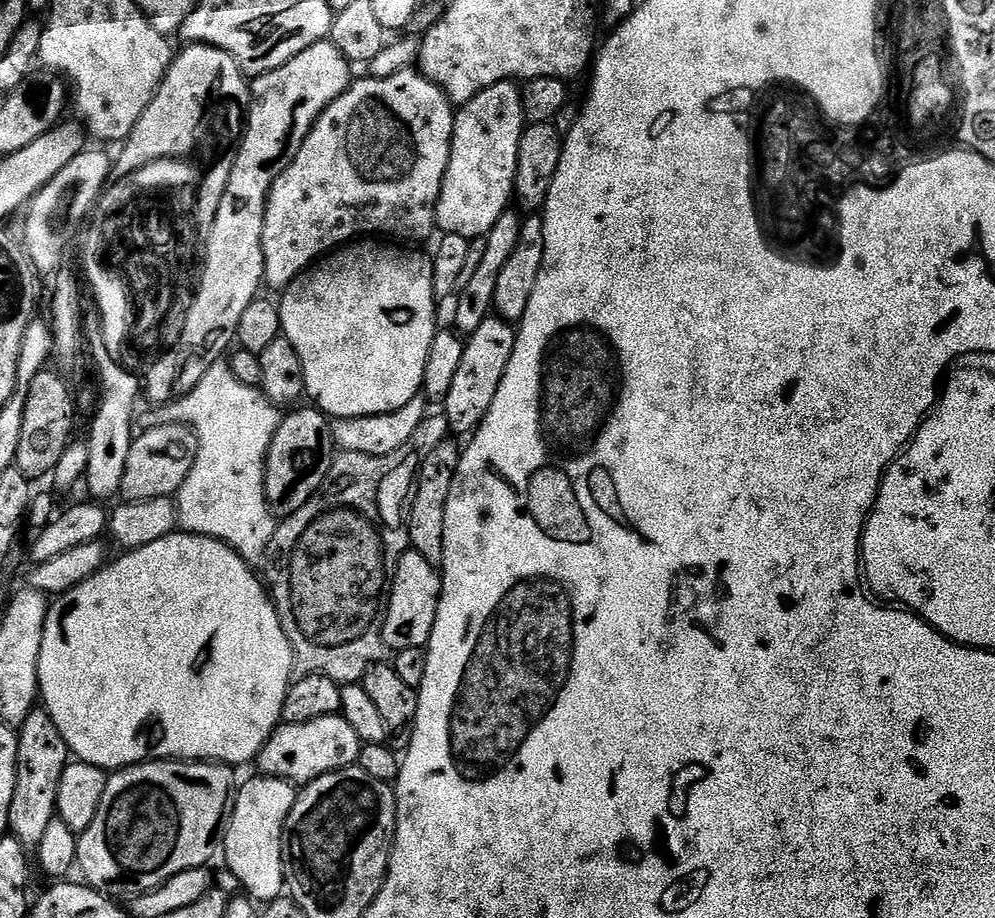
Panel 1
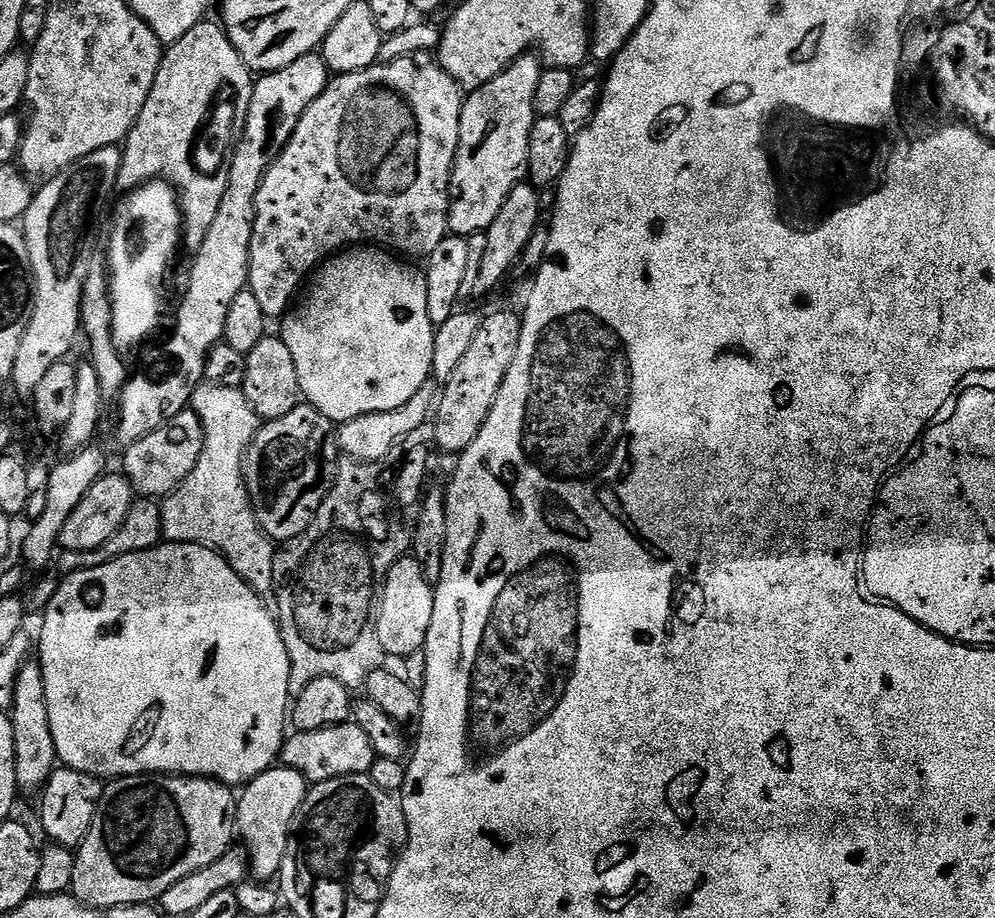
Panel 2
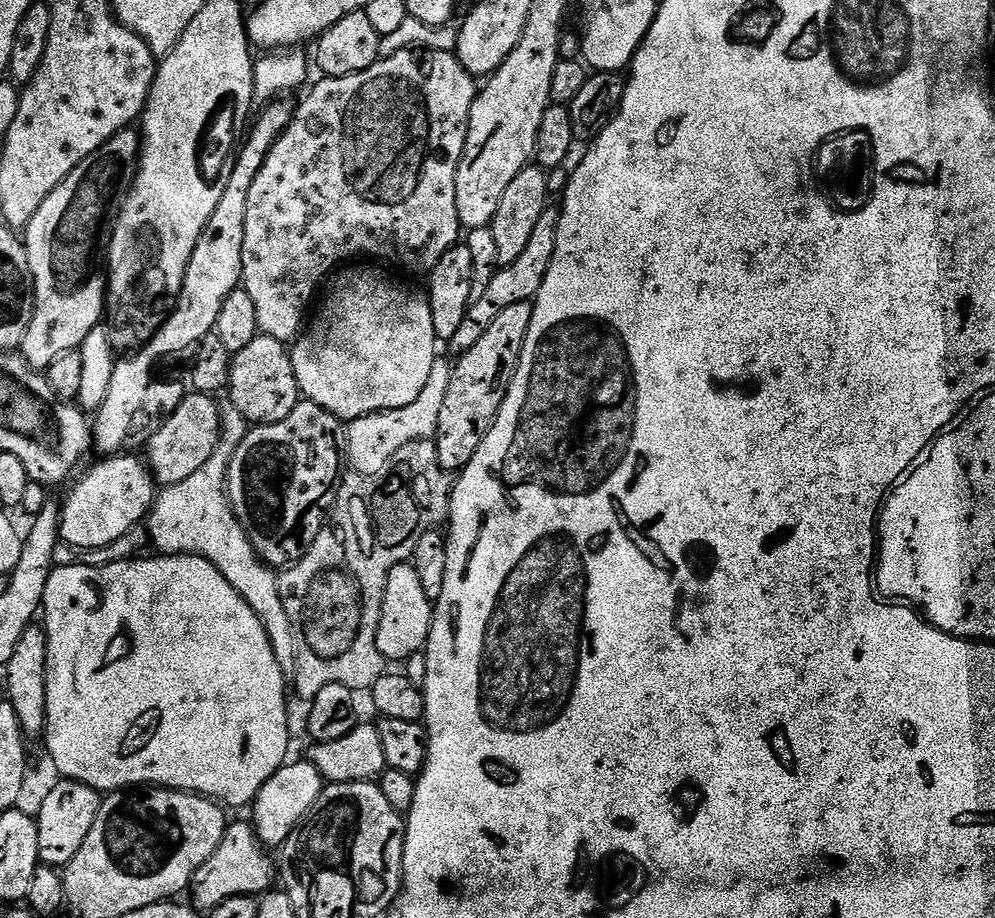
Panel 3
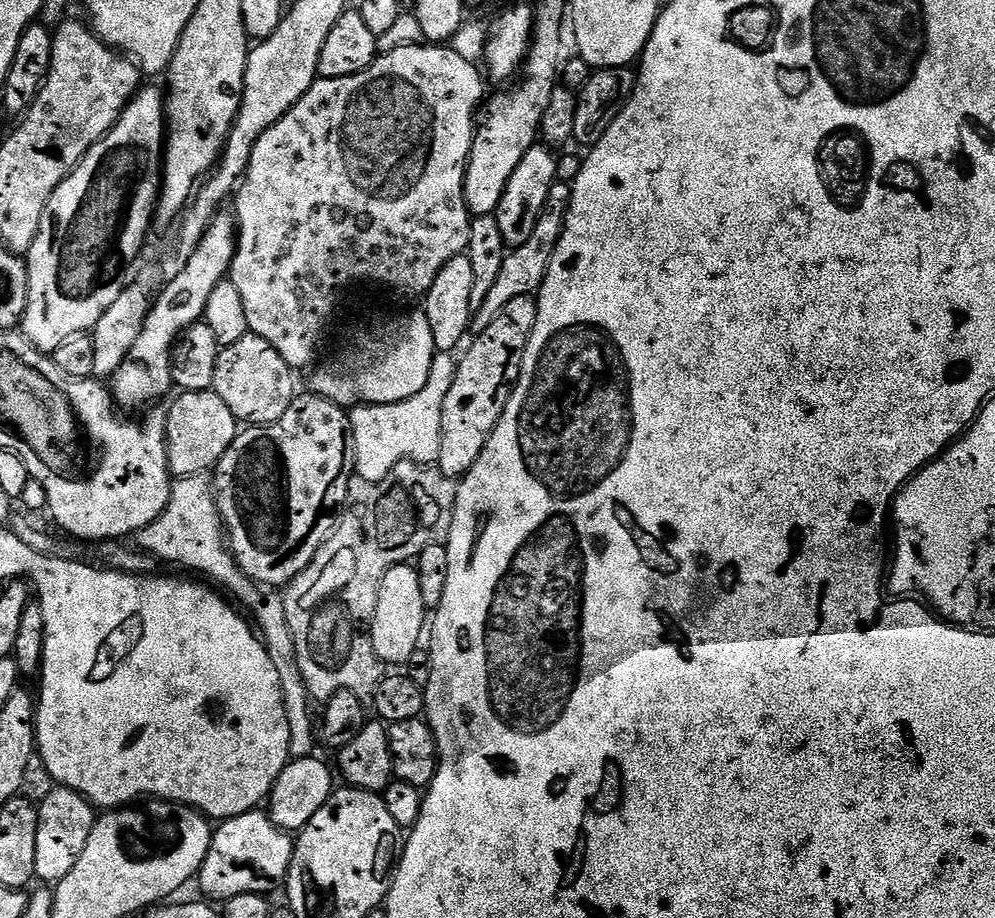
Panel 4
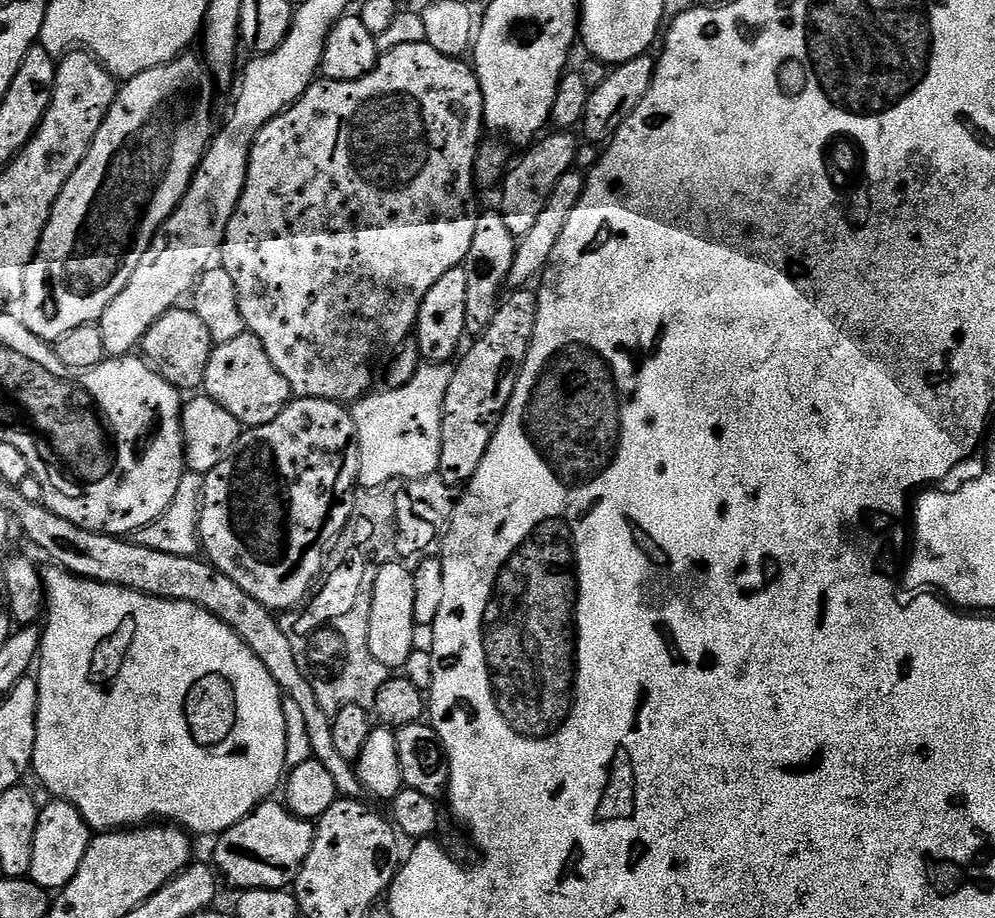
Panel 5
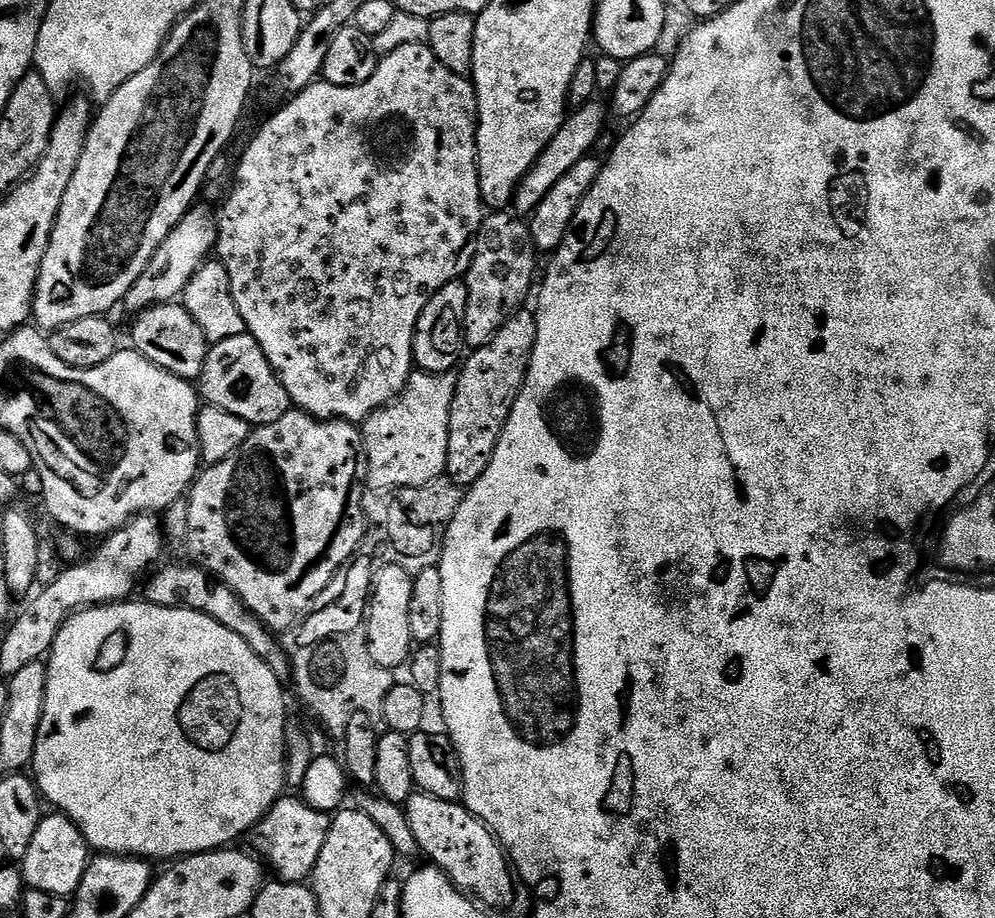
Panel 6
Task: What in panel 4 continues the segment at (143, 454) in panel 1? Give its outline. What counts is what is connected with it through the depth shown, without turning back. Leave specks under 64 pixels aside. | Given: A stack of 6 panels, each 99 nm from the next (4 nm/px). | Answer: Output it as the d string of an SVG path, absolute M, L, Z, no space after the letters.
M181 391L179 395L168 408L168 468L176 478L211 473L236 441L238 422L234 414L230 414L230 406L226 406L226 402L222 402L214 391Z

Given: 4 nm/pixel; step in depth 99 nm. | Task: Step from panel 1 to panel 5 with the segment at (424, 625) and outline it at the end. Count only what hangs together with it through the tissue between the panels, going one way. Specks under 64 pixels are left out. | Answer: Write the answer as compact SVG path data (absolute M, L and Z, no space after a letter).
M384 564L376 572L376 577L371 577L371 584L374 586L372 595L372 605L370 606L370 654L382 666L389 670L403 669L406 658L410 658L412 649L417 647L416 632L418 625L414 618L414 578L412 577L413 569L407 568L404 564Z

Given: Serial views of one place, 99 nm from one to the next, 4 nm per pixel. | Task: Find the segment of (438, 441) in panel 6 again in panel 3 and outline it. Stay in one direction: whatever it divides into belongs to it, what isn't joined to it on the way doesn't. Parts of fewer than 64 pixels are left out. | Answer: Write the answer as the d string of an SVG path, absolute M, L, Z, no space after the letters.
M437 358L430 370L430 378L426 386L410 406L402 406L398 410L375 412L357 420L347 421L344 438L346 464L351 471L358 474L378 474L402 446L419 440L431 440L438 430L438 417L442 414L442 401L446 399L446 390L450 390L450 378L453 365L447 364L444 358Z

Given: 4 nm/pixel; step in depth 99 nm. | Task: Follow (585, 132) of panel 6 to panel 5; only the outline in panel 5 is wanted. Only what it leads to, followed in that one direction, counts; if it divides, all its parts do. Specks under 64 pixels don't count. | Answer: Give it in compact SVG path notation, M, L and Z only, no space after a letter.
M556 130L539 137L527 149L528 152L520 161L513 163L507 169L502 180L500 192L500 207L498 213L505 220L505 224L510 234L517 238L530 234L531 228L538 222L542 210L546 210L546 202L562 174L573 171L576 160L576 140L571 131Z

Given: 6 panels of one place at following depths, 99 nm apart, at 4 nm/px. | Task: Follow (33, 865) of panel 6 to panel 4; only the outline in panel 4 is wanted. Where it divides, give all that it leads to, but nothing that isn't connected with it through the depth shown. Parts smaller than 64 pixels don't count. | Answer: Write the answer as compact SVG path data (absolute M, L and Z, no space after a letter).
M56 786L53 789L53 792L38 804L40 810L38 814L38 854L34 858L36 880L48 886L55 885L57 880L66 878L66 874L74 870L74 862L82 858L82 850L86 850L86 838L90 838L90 830L96 824L97 817L93 805L89 804L85 796L79 796L77 792L69 788Z

